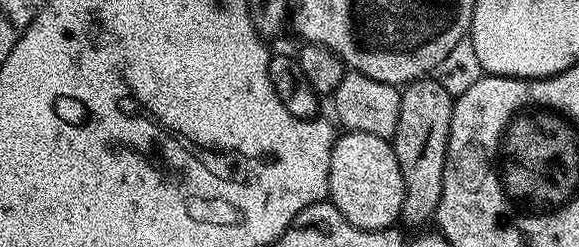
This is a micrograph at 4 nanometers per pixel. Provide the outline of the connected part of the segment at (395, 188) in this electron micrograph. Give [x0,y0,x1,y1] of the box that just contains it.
[327,131,403,231]

